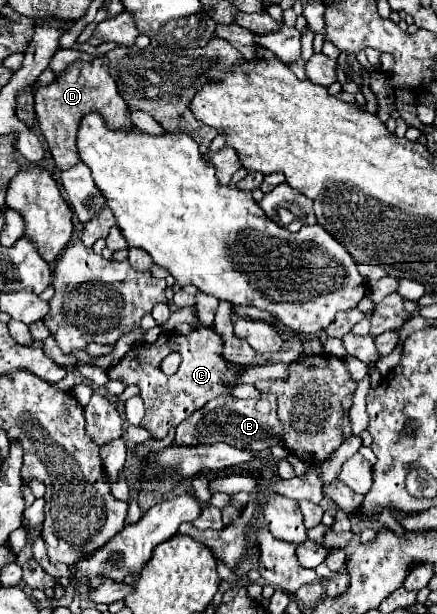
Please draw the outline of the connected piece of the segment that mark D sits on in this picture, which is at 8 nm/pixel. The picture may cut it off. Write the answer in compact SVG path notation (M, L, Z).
M94 59L92 63L76 61L74 67L70 67L62 75L58 75L52 85L38 87L34 91L34 101L36 101L36 119L40 125L40 131L48 143L48 149L60 171L72 169L76 163L80 163L80 155L76 149L76 137L78 137L80 121L84 115L88 115L88 113L102 115L106 127L112 131L136 129L136 125L130 119L130 107L120 97L118 87L108 73L106 59Z

